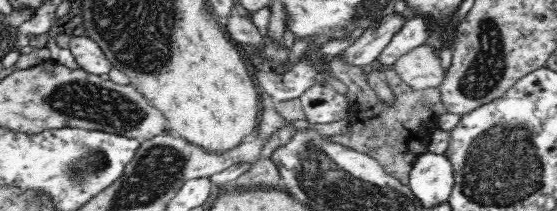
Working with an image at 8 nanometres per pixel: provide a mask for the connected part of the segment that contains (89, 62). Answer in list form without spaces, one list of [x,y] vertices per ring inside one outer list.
[[[72,38],[70,50],[79,68],[84,71],[106,77],[111,70],[112,64],[101,52],[99,44],[92,42],[89,38]]]

